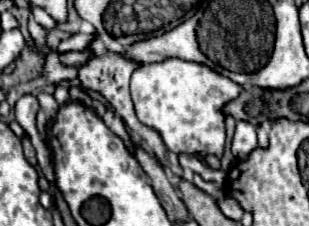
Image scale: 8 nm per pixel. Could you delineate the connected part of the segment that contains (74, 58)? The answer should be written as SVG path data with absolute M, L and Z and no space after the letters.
M80 51L80 53L64 53L64 55L60 55L60 57L62 57L62 63L80 67L80 65L82 65L82 63L90 57L90 51Z

